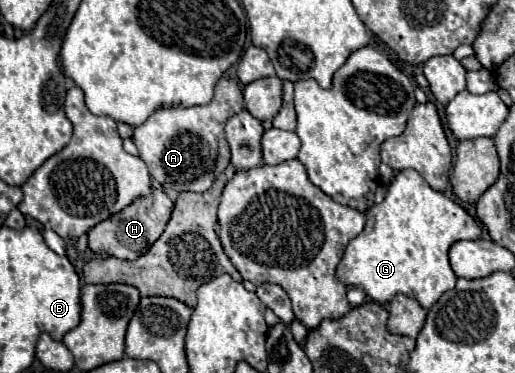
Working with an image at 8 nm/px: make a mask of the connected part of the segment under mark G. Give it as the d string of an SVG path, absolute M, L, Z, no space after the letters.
M402 170L392 180L388 194L382 204L374 204L366 212L366 226L344 250L344 256L336 268L336 276L346 288L362 288L366 296L378 304L388 304L396 294L418 300L422 308L430 308L444 292L456 286L456 274L448 262L448 248L456 240L476 240L480 238L482 228L478 222L454 200L446 198L442 192L432 190L416 170Z

